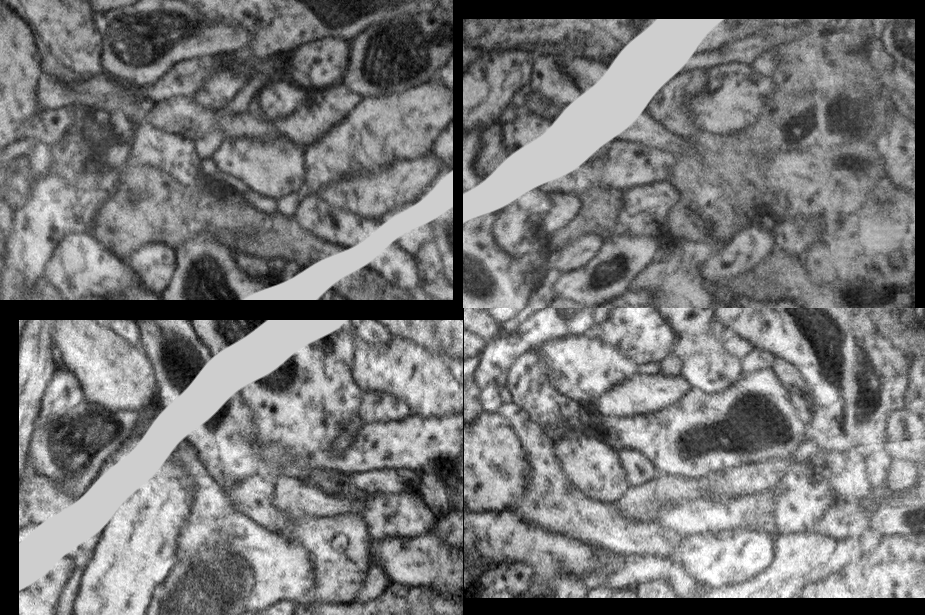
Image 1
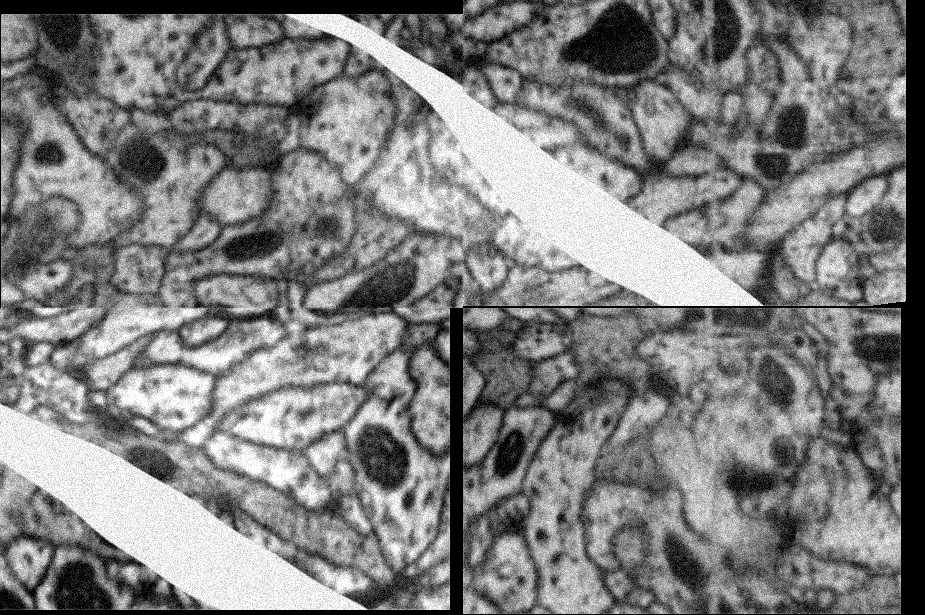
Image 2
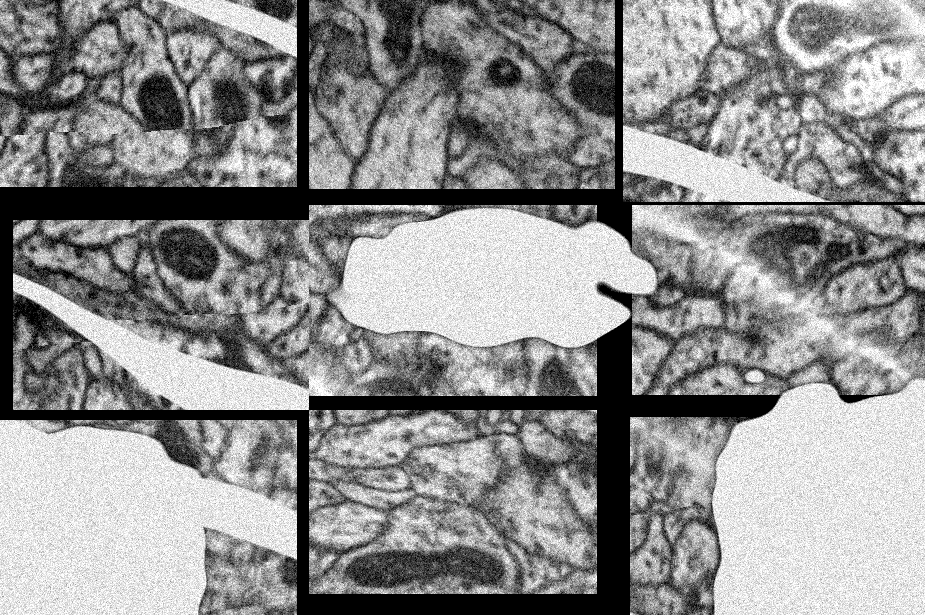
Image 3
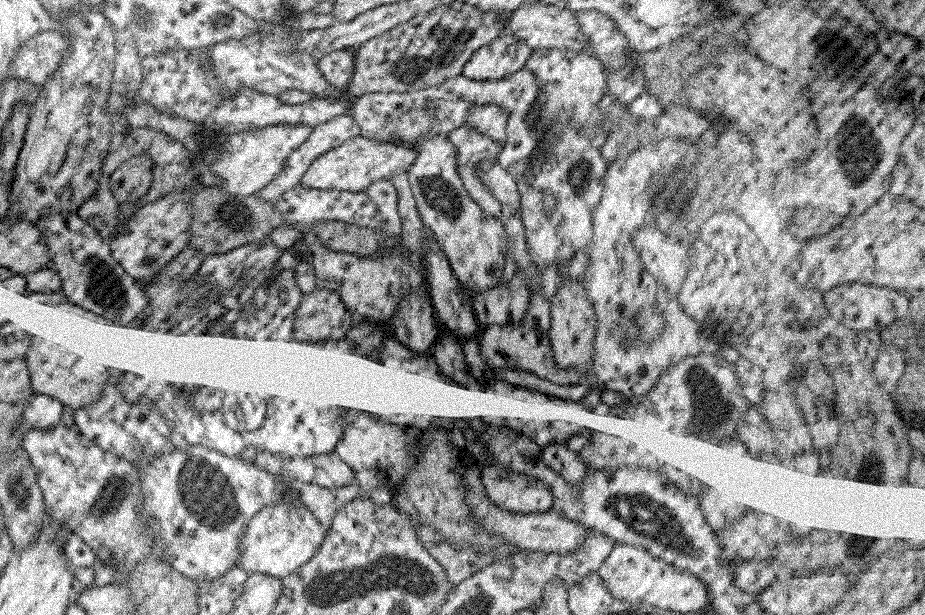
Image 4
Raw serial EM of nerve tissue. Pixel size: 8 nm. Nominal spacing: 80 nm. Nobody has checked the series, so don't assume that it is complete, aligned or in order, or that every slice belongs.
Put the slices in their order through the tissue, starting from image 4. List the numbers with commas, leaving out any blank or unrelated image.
4, 3, 2, 1

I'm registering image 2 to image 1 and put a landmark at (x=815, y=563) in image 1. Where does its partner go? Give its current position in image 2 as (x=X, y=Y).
(x=677, y=200)

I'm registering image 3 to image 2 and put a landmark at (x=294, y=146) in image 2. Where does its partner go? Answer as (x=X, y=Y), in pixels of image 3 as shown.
(x=412, y=493)

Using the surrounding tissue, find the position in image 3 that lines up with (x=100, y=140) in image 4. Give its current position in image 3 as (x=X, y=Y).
(x=777, y=133)

